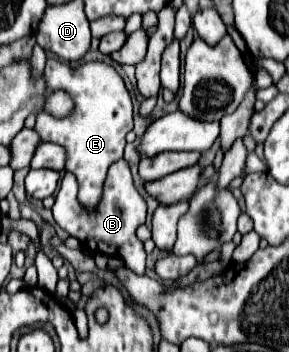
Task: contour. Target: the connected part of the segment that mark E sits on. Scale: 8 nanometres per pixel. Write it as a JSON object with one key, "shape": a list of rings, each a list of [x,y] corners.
{"shape":[[[48,59],[44,77],[50,91],[56,91],[56,89],[68,91],[76,107],[74,107],[74,113],[64,119],[56,119],[48,113],[40,113],[36,117],[34,131],[40,135],[40,139],[52,141],[66,149],[64,171],[70,171],[76,175],[80,185],[80,193],[78,193],[80,203],[84,207],[94,209],[102,197],[106,171],[114,161],[122,157],[124,145],[126,145],[124,137],[128,131],[132,131],[130,93],[122,77],[116,73],[116,69],[100,61],[84,63],[84,65],[68,65],[58,59]]]}

